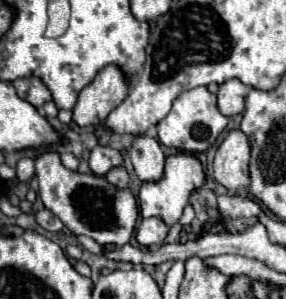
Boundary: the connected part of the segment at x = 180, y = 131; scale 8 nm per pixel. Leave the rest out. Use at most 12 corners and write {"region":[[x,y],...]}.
{"region":[[184,91],[158,123],[168,149],[204,153],[226,129],[216,95]]}

